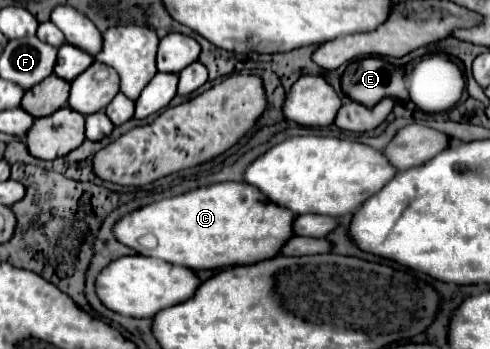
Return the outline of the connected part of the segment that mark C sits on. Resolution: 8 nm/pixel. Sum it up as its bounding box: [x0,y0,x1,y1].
[112,182,294,270]

